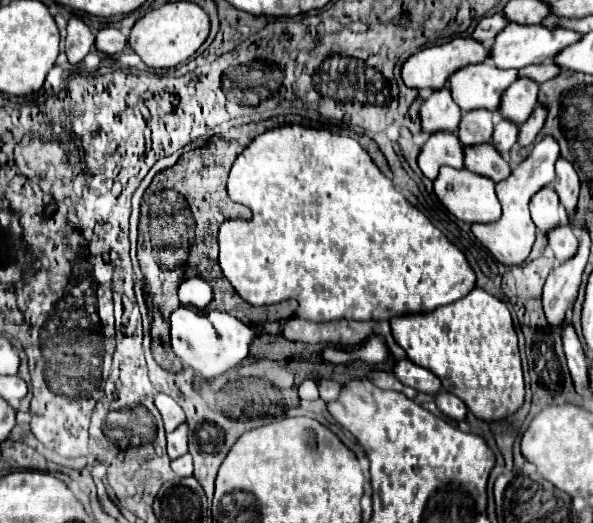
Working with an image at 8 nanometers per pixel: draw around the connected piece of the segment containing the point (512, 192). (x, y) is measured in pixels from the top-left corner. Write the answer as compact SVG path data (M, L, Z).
M547 136L541 142L537 142L531 150L531 154L517 166L513 168L511 176L503 182L497 184L497 198L503 206L503 216L497 222L489 224L473 224L471 230L475 238L501 262L507 266L517 266L525 262L525 258L531 252L531 246L535 242L535 224L529 216L529 200L539 192L541 188L553 184L555 180L555 160L559 158L559 146L557 142Z

